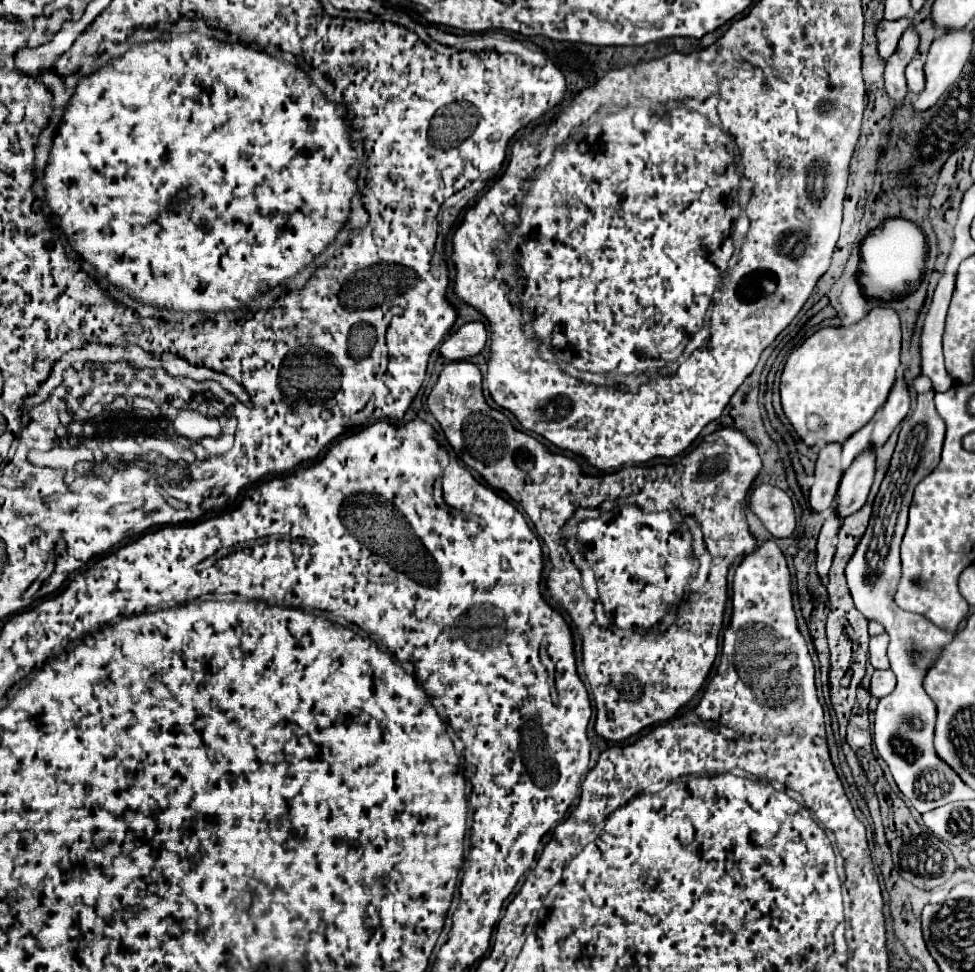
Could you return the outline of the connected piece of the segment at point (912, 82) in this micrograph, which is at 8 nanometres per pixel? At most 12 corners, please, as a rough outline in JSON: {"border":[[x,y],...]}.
{"border":[[912,58],[906,66],[906,82],[912,94],[924,88],[924,62]]}

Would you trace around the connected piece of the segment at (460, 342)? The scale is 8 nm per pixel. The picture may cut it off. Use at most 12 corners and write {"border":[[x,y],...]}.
{"border":[[468,322],[440,344],[440,356],[462,362],[484,348],[486,326]]}

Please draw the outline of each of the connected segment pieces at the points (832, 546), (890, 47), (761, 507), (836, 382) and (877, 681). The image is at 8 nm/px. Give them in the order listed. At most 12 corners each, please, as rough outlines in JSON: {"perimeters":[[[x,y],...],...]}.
{"perimeters":[[[824,520],[816,542],[816,574],[828,578],[840,522]],[[912,18],[878,22],[878,54],[886,60]],[[760,484],[748,508],[774,538],[788,538],[796,528],[790,496]],[[878,306],[794,350],[780,400],[808,446],[886,402],[900,318]],[[876,670],[870,682],[870,694],[884,698],[894,690],[892,670]]]}

